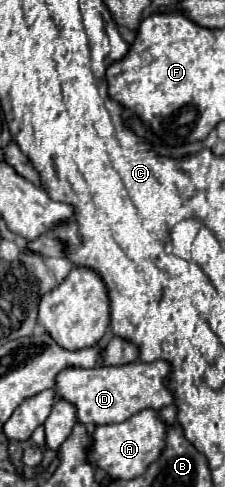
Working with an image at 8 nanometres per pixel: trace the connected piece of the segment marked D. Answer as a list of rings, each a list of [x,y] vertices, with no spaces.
[[[155,360],[151,364],[147,362],[131,362],[123,366],[97,366],[97,368],[67,368],[59,372],[57,376],[57,394],[61,398],[67,398],[69,402],[75,402],[77,406],[77,420],[85,426],[99,426],[99,424],[111,424],[111,422],[123,422],[129,416],[145,410],[155,408],[161,410],[169,404],[173,404],[173,392],[165,386],[165,380],[171,372],[171,364],[165,360]]]

